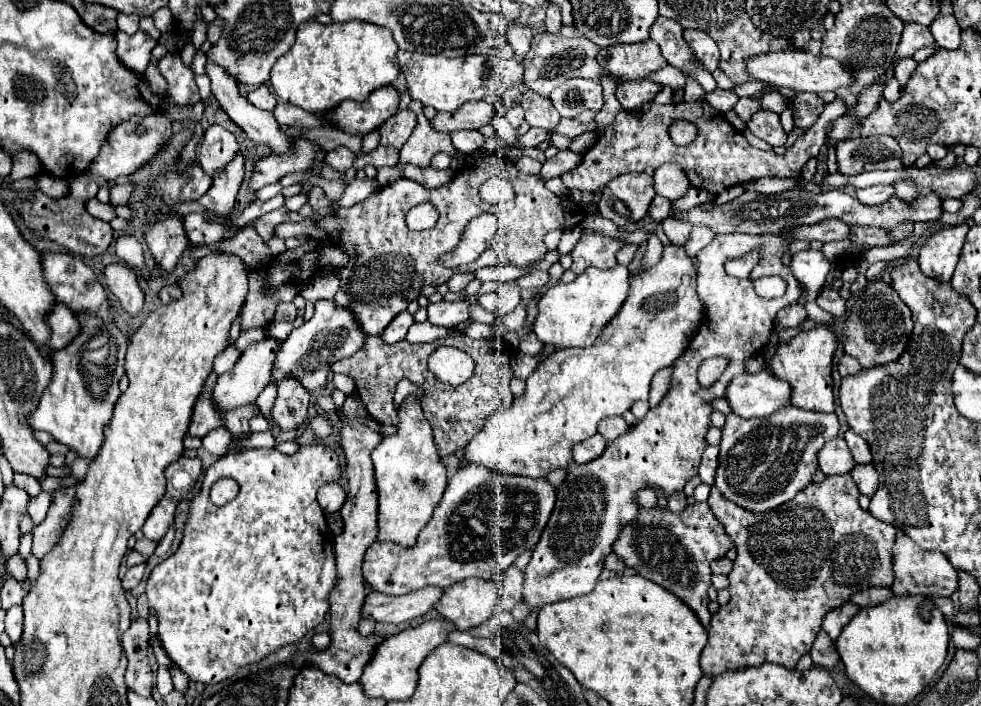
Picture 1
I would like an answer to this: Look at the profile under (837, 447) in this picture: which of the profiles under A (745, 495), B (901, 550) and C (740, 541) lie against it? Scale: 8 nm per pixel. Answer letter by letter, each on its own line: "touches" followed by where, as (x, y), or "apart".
A: touches (821, 447)
B: apart
C: touches (837, 474)

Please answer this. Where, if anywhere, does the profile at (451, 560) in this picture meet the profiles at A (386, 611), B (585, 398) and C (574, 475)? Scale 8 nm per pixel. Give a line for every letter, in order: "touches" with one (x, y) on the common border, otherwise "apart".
A: touches (406, 593)
B: touches (501, 474)
C: touches (541, 532)

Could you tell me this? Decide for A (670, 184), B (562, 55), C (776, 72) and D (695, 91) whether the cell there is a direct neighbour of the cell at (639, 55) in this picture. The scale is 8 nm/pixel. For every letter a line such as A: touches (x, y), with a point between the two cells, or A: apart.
A: apart
B: touches (605, 68)
C: apart
D: apart

